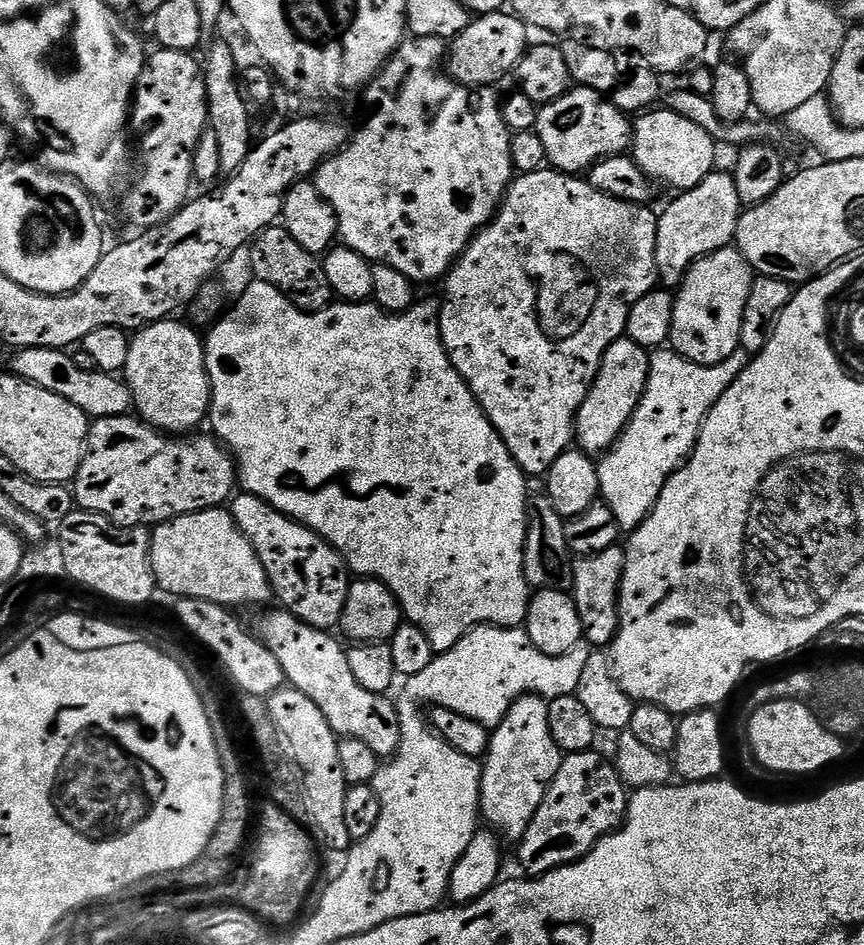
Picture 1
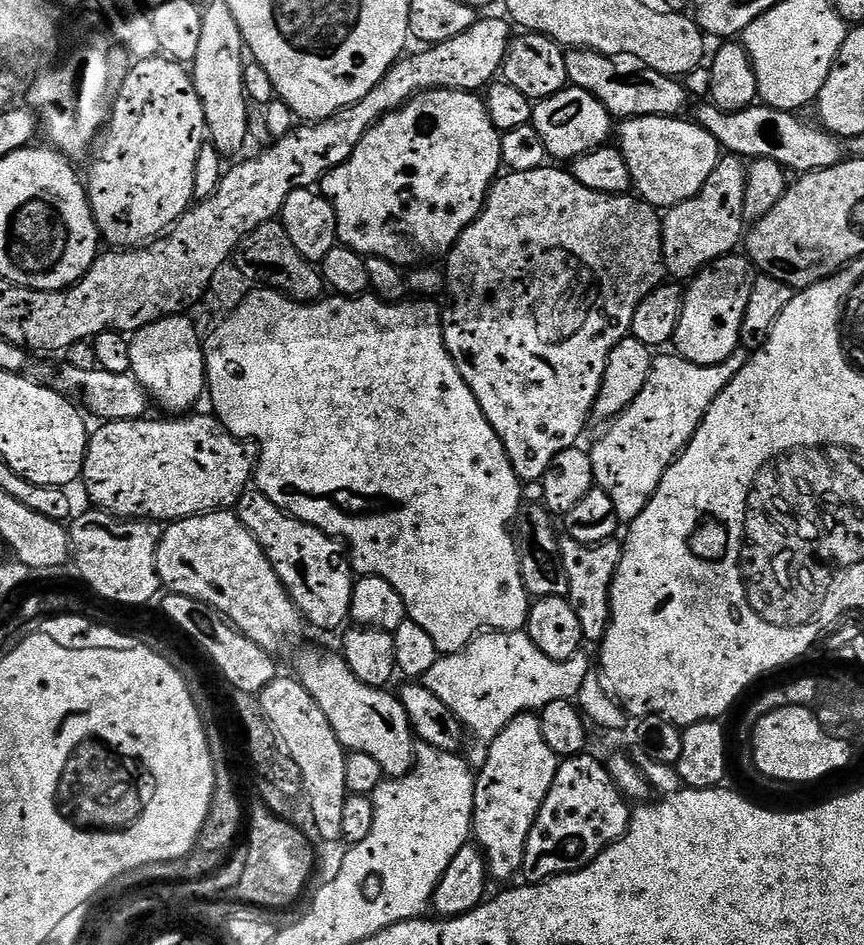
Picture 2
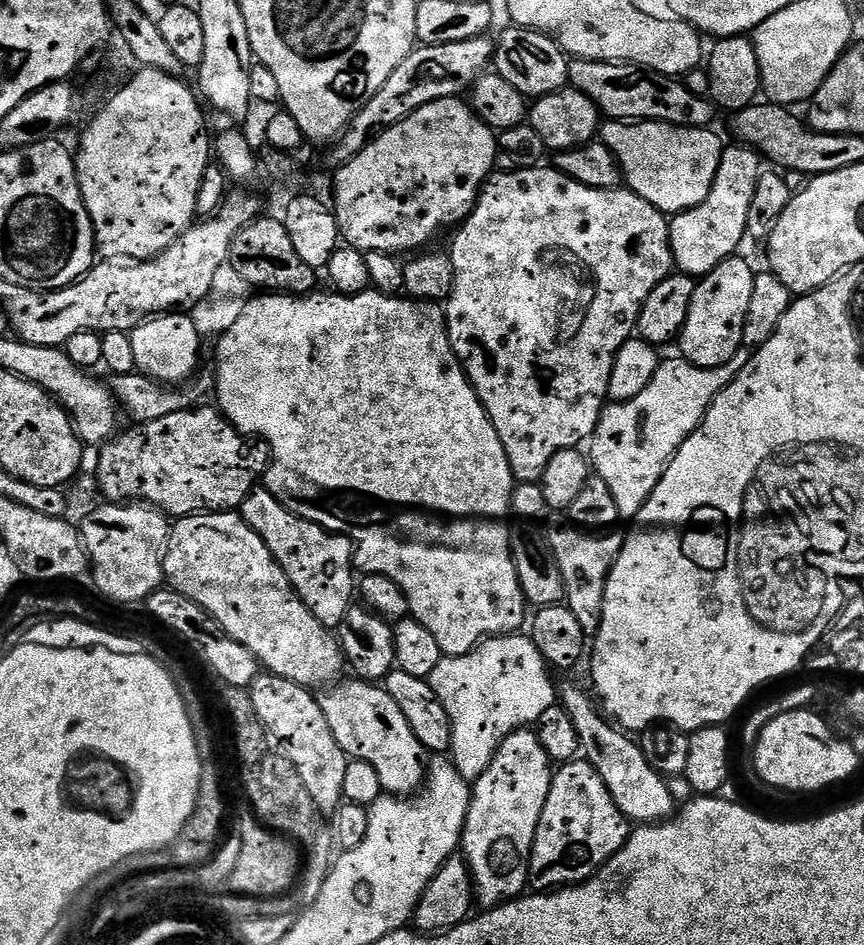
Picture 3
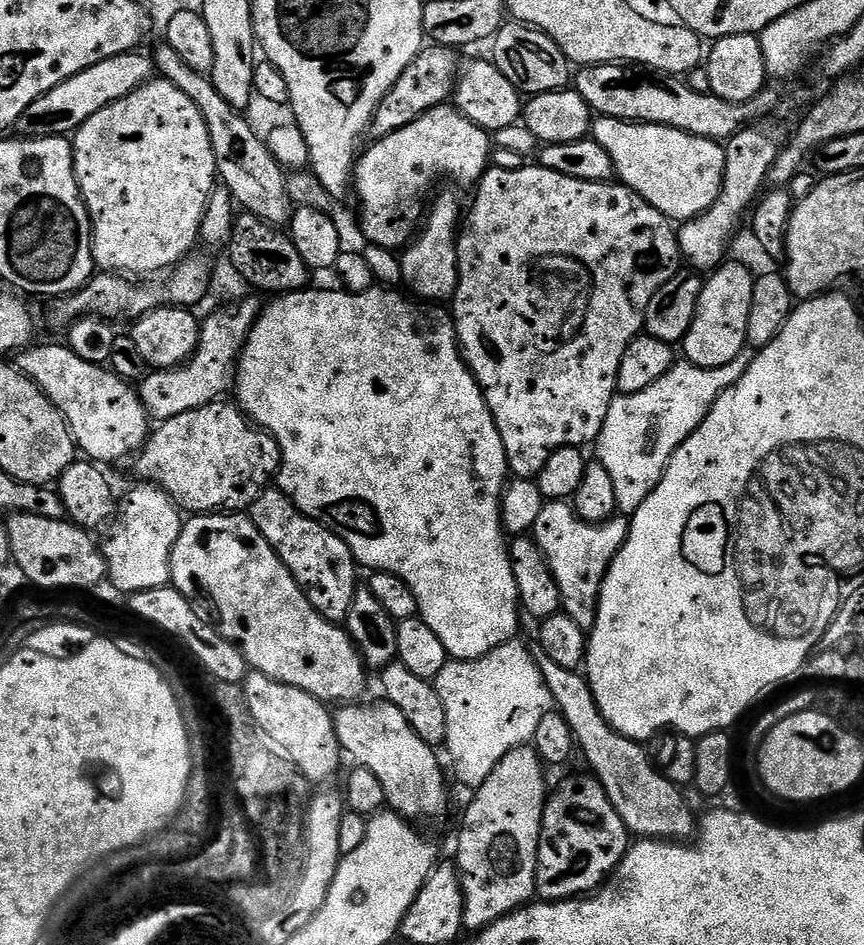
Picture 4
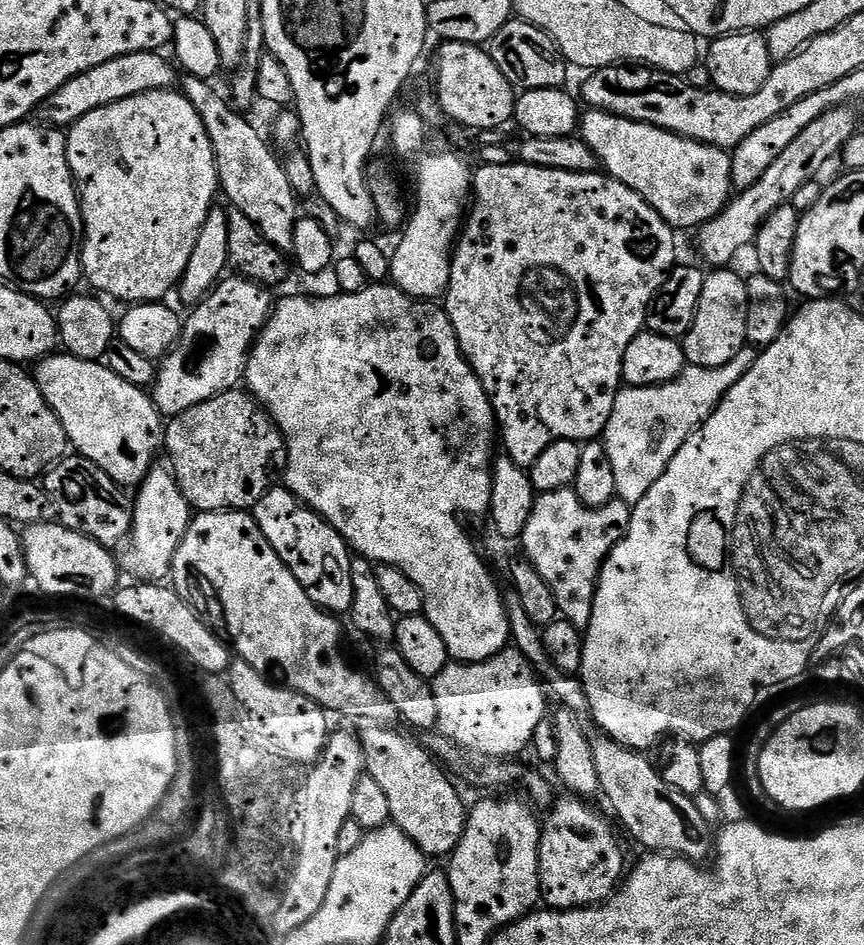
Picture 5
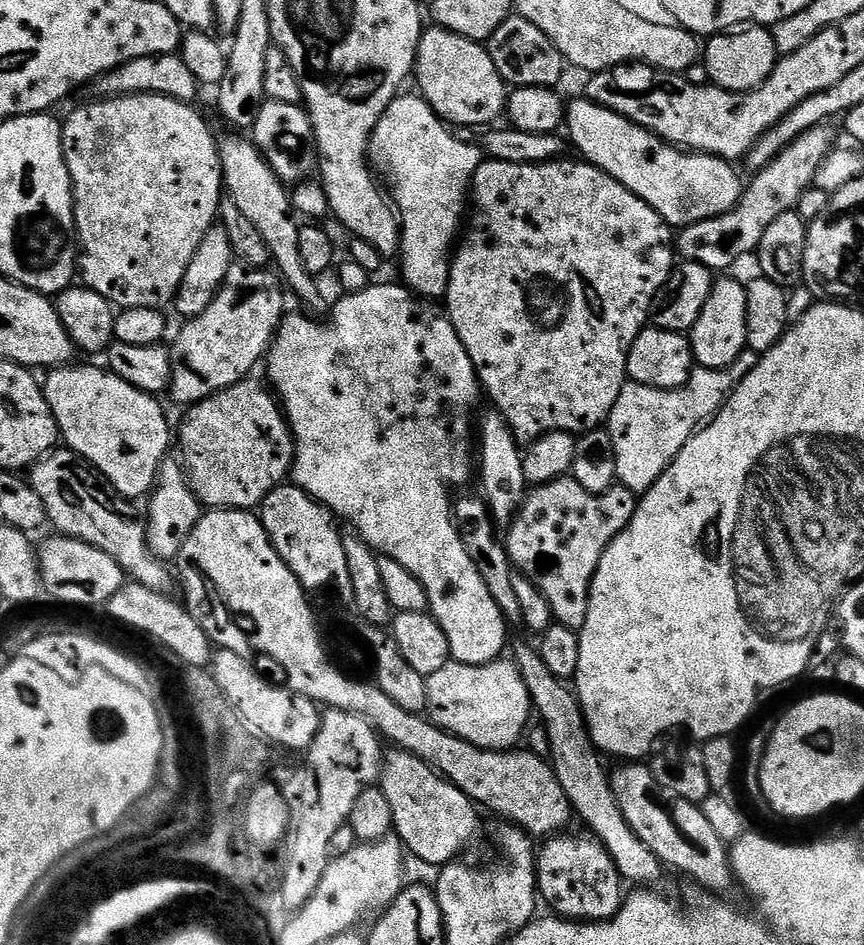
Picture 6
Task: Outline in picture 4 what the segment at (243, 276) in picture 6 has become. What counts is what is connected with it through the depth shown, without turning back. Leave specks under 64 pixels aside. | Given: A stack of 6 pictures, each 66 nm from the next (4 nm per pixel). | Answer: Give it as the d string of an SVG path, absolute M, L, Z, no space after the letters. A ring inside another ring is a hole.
M248 298L241 299L235 306L221 307L204 318L198 328L194 351L187 359L177 364L175 368L149 371L139 381L140 405L144 408L149 421L159 422L178 418L178 414L186 414L186 410L213 404L225 395L223 392L227 388L229 391L242 343L258 315L258 308L250 301Z

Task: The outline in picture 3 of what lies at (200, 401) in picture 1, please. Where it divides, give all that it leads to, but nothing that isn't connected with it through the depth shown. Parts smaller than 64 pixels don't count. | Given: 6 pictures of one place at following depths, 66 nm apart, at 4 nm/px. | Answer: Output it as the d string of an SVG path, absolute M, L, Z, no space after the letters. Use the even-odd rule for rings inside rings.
M165 314L153 319L144 321L130 334L134 346L134 362L136 371L150 377L151 380L158 380L165 386L183 385L183 380L188 380L196 372L200 364L200 345L202 339L194 328L191 315L188 314Z

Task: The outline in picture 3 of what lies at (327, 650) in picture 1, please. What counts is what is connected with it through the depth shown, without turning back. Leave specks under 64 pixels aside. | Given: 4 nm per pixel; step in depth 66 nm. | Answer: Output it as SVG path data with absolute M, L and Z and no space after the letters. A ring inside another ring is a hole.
M359 678L351 679L341 679L331 690L321 691L318 696L322 714L326 714L326 722L338 746L342 746L351 759L370 762L385 793L407 798L419 792L426 779L424 746L414 736L398 703L394 702L384 686Z

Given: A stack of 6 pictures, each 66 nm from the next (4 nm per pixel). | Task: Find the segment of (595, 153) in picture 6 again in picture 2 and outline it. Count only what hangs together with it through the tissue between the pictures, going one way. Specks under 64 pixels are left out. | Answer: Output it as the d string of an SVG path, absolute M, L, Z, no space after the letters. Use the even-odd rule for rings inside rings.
M634 116L623 121L618 128L618 147L624 155L626 166L632 175L632 183L639 199L648 201L657 210L667 210L676 204L694 198L706 186L710 174L718 166L722 147L702 125L691 119L675 116Z

